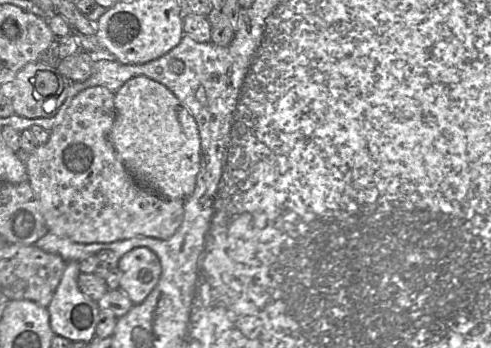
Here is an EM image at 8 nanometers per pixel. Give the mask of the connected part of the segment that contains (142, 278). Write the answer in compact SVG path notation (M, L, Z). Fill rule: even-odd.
M146 247L134 248L120 257L118 267L121 271L119 289L133 304L143 302L161 276L158 256Z

